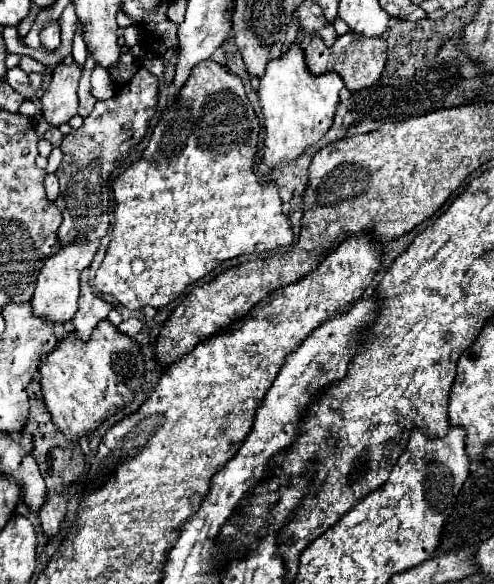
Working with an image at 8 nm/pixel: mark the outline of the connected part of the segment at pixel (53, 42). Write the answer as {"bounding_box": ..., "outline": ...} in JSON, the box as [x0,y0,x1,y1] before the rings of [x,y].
{"bounding_box":[40,20,60,50],"outline":[[[54,20],[40,30],[40,40],[46,50],[54,50],[60,44],[60,22]]]}

